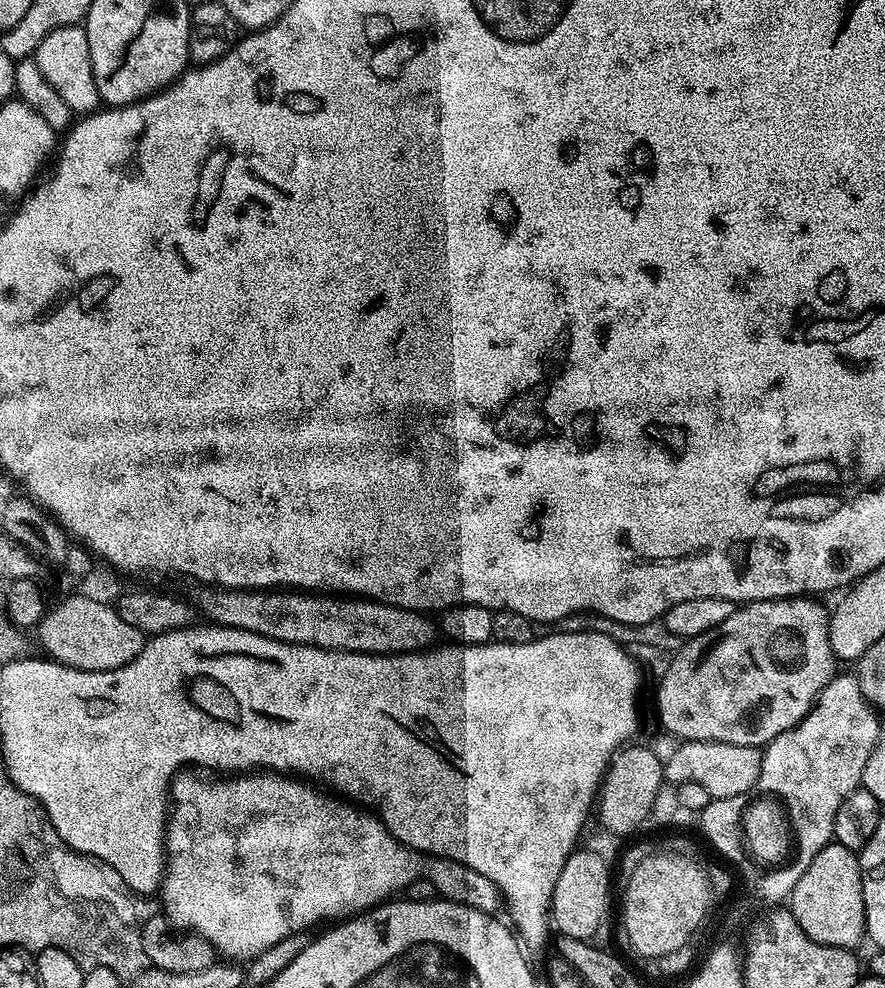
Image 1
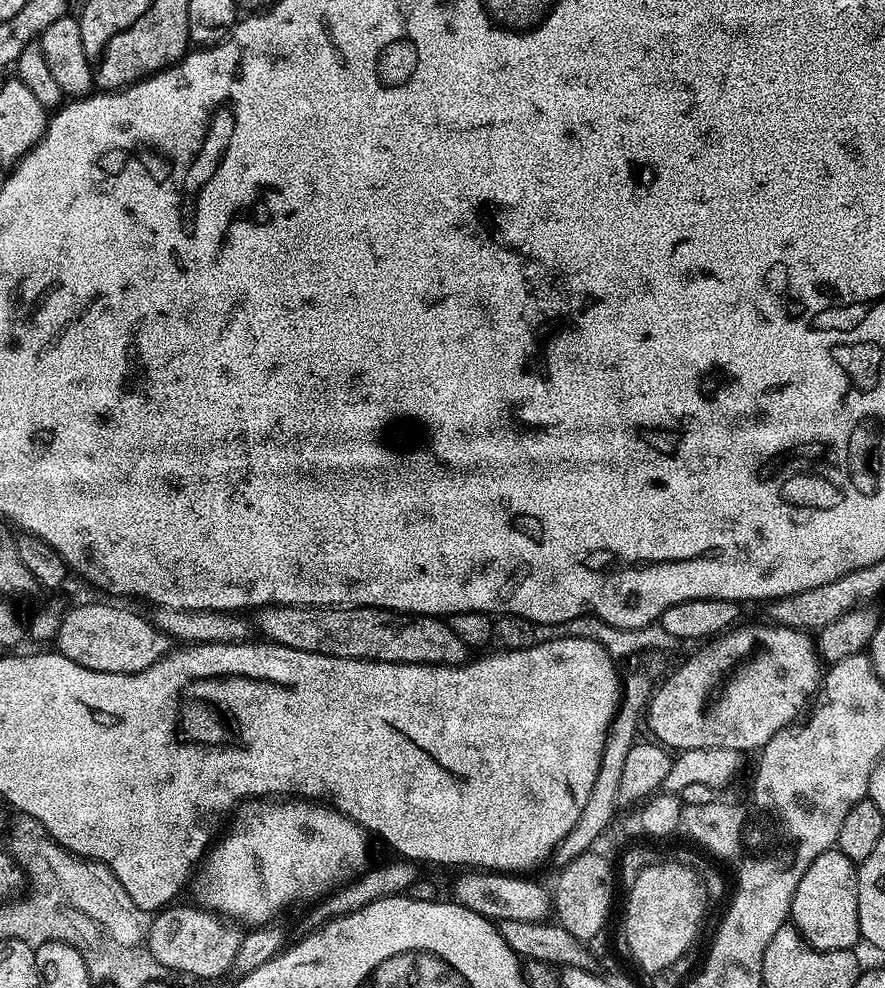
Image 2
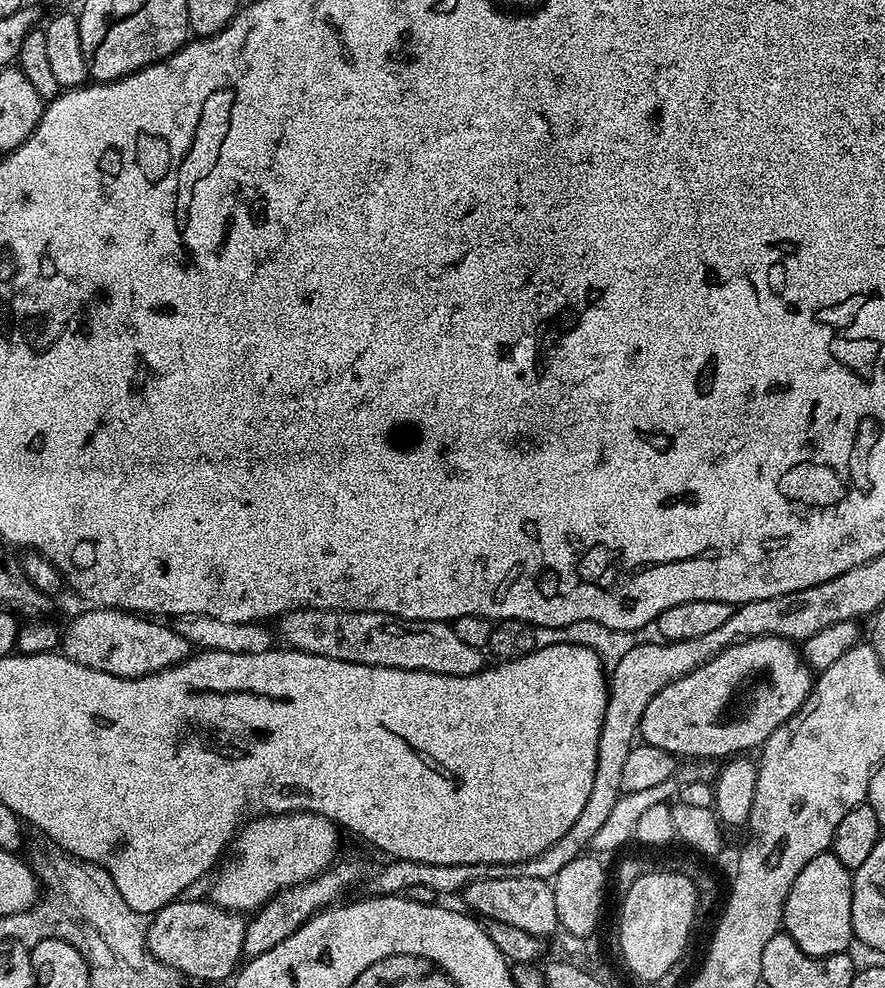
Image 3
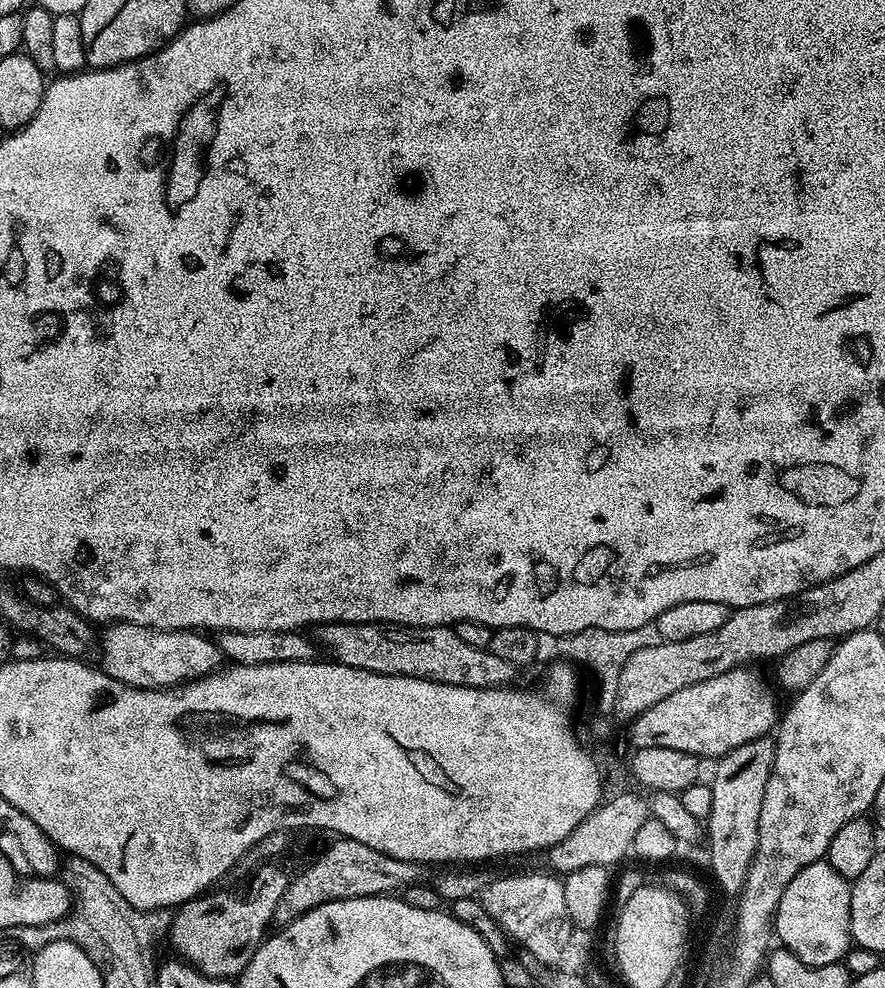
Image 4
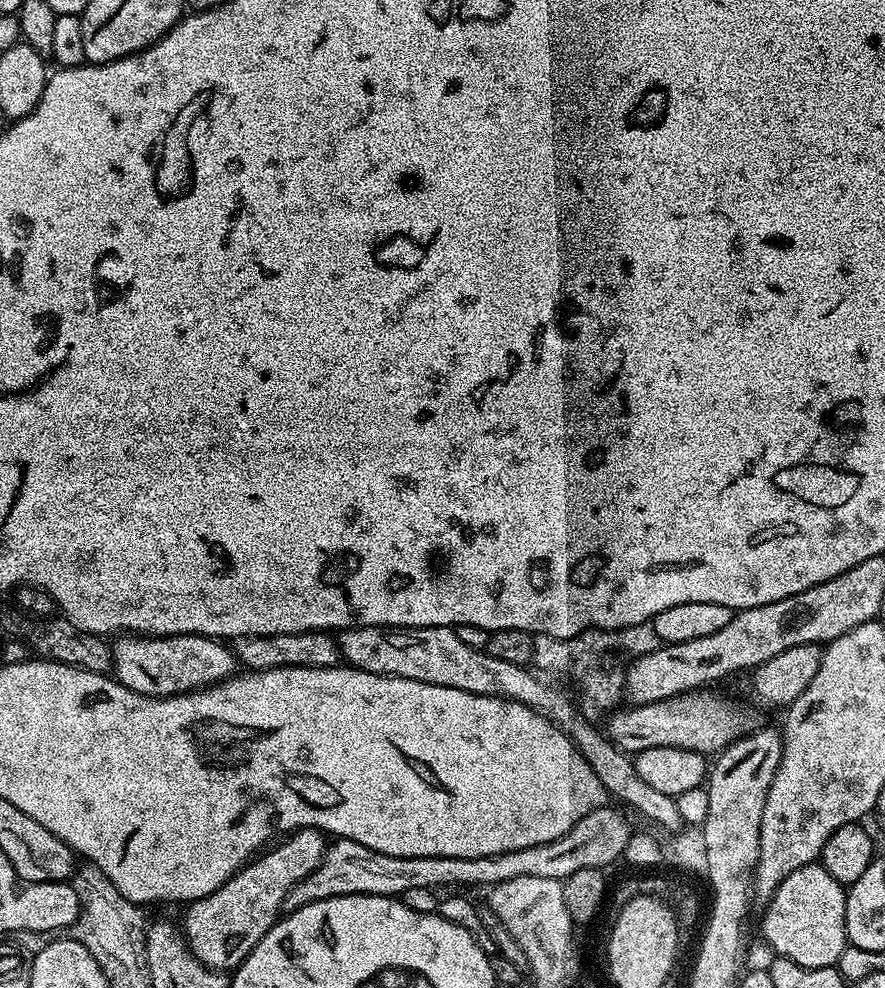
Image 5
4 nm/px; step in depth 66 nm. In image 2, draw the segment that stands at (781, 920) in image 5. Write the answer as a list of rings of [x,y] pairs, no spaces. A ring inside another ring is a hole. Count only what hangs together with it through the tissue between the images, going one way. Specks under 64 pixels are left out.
[[[833,846],[830,850],[818,854],[818,858],[814,858],[814,862],[810,862],[806,874],[802,874],[802,882],[798,882],[798,890],[794,890],[790,920],[796,931],[812,947],[825,952],[826,950],[842,950],[843,948],[855,949],[856,943],[861,943],[862,937],[858,926],[857,871],[857,865],[853,860],[846,858],[846,854],[842,854],[839,848]]]

